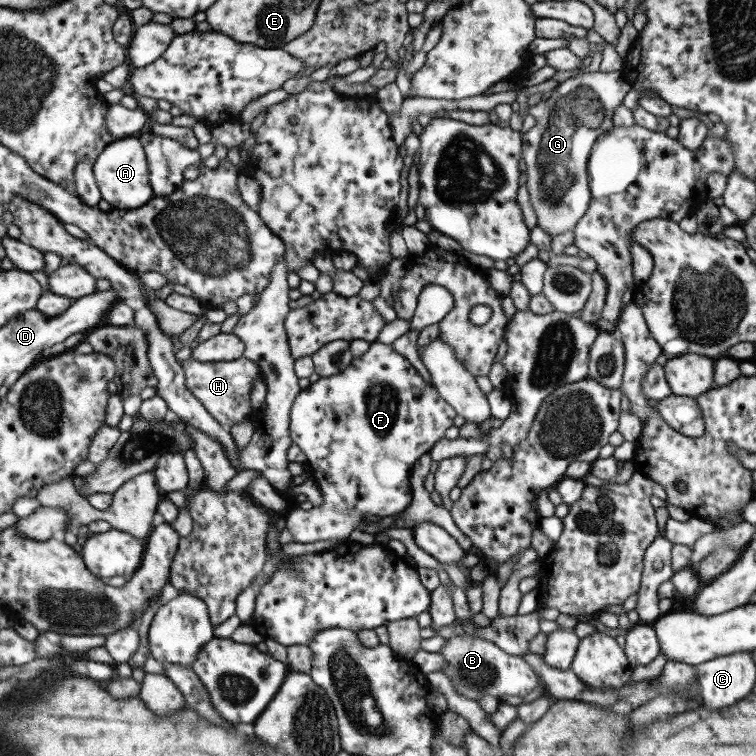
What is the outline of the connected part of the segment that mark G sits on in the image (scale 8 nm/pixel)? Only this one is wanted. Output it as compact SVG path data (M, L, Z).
M625 70L612 71L607 74L600 71L577 73L559 83L537 105L528 108L529 114L535 119L535 124L522 134L521 145L521 158L526 166L524 174L529 193L528 201L536 215L536 224L543 231L547 231L551 238L574 228L577 220L588 210L591 197L586 171L587 158L595 140L614 127L613 110L622 104L623 96L631 88L625 75Z

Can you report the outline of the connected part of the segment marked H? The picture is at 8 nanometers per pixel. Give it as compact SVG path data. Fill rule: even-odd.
M243 356L229 362L201 362L189 357L181 361L180 366L188 392L219 425L231 427L252 415L249 401L251 381L263 378L255 362Z

